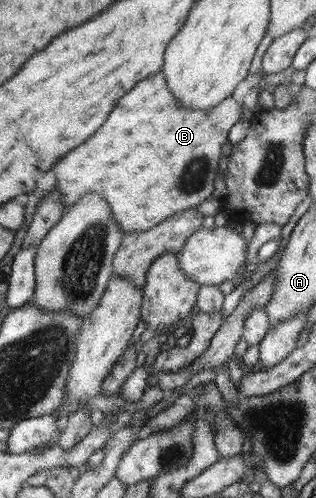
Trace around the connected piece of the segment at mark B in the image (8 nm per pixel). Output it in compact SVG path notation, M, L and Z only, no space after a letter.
M156 73L156 75L150 75L148 79L136 83L120 101L118 105L112 109L110 117L106 119L106 123L98 129L98 133L94 133L88 141L84 141L80 147L72 149L60 163L56 163L54 171L56 171L56 181L58 183L54 190L58 190L61 193L61 198L63 199L63 204L66 209L68 209L73 203L80 199L87 193L99 193L110 206L112 210L112 215L120 226L123 233L141 232L152 229L157 223L163 222L166 218L174 215L175 213L186 211L187 209L192 209L198 207L206 198L211 197L211 193L214 189L214 182L216 182L216 174L218 174L218 166L220 165L220 157L223 155L221 152L222 144L227 141L228 131L238 123L240 120L240 115L242 115L243 107L239 105L238 101L234 97L228 97L224 101L220 101L216 107L212 109L194 111L194 109L184 109L178 105L178 101L174 99L172 93L166 87L166 81L162 77L162 73Z

